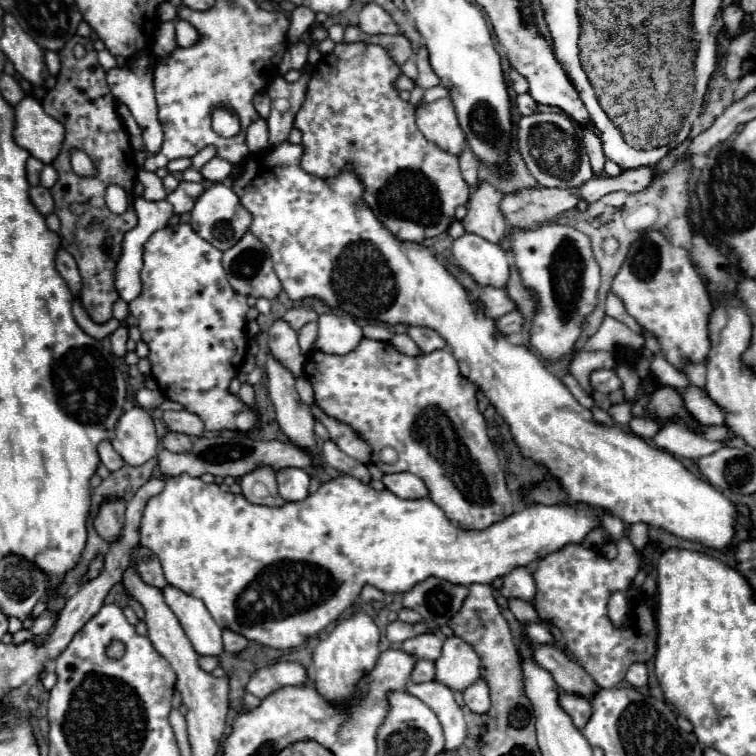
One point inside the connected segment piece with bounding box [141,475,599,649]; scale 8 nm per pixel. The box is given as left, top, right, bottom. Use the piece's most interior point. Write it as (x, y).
(278, 575)

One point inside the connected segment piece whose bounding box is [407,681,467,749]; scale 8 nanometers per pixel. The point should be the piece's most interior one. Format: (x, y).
(435, 695)

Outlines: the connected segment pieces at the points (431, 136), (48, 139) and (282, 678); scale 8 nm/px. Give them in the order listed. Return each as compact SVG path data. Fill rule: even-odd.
M439 99L429 105L417 107L417 125L423 135L437 147L459 155L465 147L465 135L457 121L451 99Z
M25 97L15 107L17 125L13 131L15 143L27 149L43 163L53 163L61 151L65 129L57 119L47 115L35 97Z
M281 661L255 671L245 689L263 699L275 689L281 689L285 685L305 685L305 681L307 681L307 669L301 663Z

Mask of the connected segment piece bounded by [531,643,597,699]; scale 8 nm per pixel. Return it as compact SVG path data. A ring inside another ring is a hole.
M531 643L533 659L539 667L549 671L555 679L555 683L569 693L579 693L583 697L591 697L597 691L597 683L585 673L585 669L577 663L571 661L565 653L561 653L553 645L537 645Z

